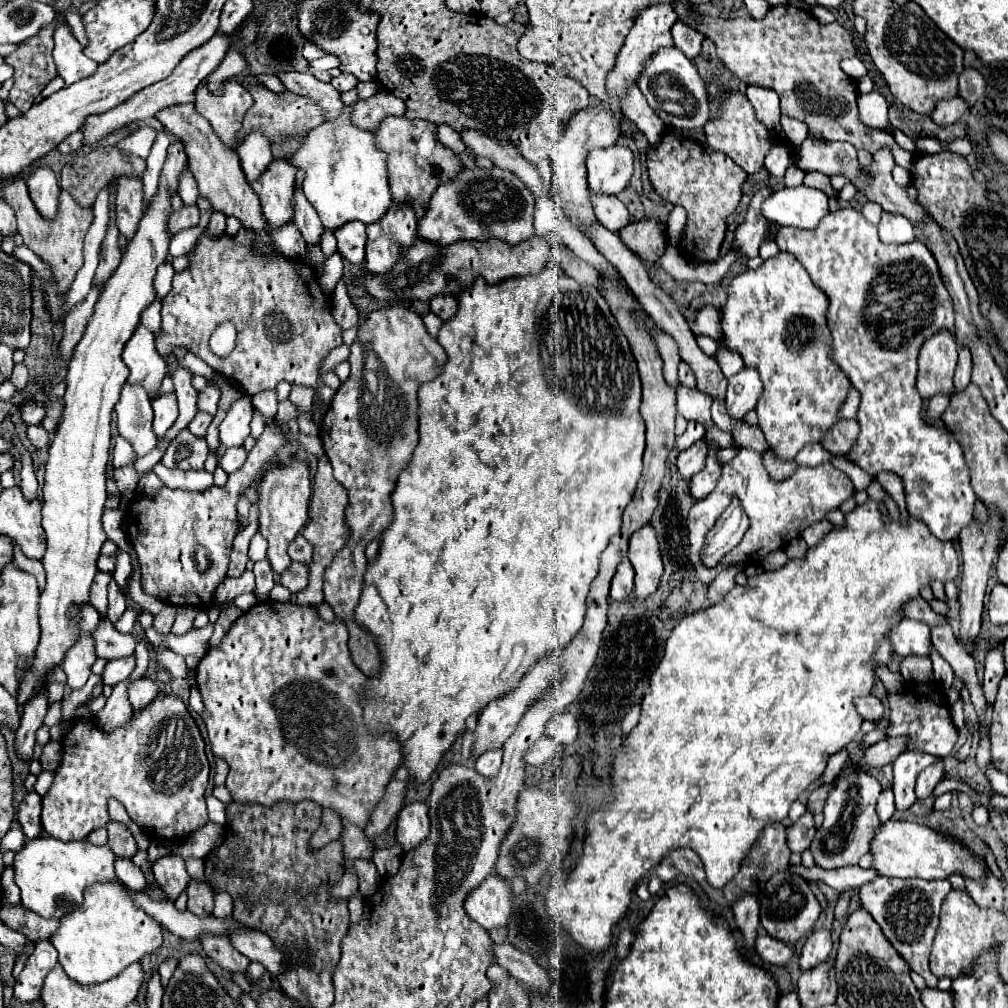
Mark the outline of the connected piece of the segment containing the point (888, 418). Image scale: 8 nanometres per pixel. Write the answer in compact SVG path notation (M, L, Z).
M841 208L827 214L815 230L797 230L791 226L779 228L775 242L781 250L791 252L809 272L813 284L827 294L827 322L833 334L833 358L841 370L849 374L851 384L861 392L861 406L857 412L861 432L855 446L847 452L847 458L871 476L877 476L881 470L899 474L905 486L907 510L921 518L939 540L957 540L961 528L969 526L973 520L977 496L969 482L969 470L961 446L949 430L931 426L921 418L923 402L915 388L917 354L921 344L941 330L955 334L953 302L941 282L941 272L931 250L917 240L899 246L883 244L877 236L877 228L855 208Z

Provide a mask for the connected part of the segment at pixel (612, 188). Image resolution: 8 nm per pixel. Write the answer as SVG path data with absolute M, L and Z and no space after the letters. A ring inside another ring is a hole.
M625 144L593 148L587 156L589 188L599 194L619 194L633 176L633 150Z

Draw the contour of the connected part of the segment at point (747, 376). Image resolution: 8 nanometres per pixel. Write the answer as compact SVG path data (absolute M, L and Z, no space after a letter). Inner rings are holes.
M745 366L739 374L729 378L727 388L727 410L735 418L743 418L749 410L753 410L763 394L763 382L755 368Z

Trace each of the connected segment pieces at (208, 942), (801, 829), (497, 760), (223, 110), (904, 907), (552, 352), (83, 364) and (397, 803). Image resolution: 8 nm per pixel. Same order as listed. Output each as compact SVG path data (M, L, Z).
M203 934L199 938L199 942L203 946L203 952L207 956L211 956L221 968L225 968L229 972L243 972L245 974L245 970L249 966L249 960L241 952L237 952L225 936Z
M805 812L797 822L793 822L791 828L787 828L789 848L793 852L799 852L799 854L811 844L813 836L815 836L815 822L813 822L811 812Z
M493 750L493 752L487 752L485 756L479 756L475 762L475 768L485 778L493 778L499 774L501 762L503 762L503 750Z
M201 82L195 96L197 112L211 122L215 134L227 148L235 148L239 144L245 112L253 104L253 96L239 82L227 82L221 96L213 96L205 82Z
M877 876L873 882L867 882L859 890L861 908L865 908L873 920L881 926L885 938L895 946L895 950L909 962L911 970L925 978L929 988L935 988L939 978L929 968L929 950L939 924L939 908L945 896L953 890L949 880L903 880Z
M551 262L549 268L537 276L509 278L493 286L485 280L477 280L473 288L459 296L459 310L453 320L443 324L437 340L445 348L449 360L439 378L425 382L419 388L419 444L411 466L399 474L397 486L391 494L395 518L381 536L377 560L367 566L365 586L355 610L357 624L379 640L383 656L381 674L371 678L365 686L367 726L377 732L397 732L403 744L403 762L417 782L425 782L431 776L443 752L449 750L457 734L465 730L467 716L483 710L493 698L507 694L519 684L521 674L525 674L525 670L529 670L541 656L561 650L561 646L571 642L577 634L585 618L589 586L599 570L599 556L607 548L609 538L621 528L621 514L633 498L645 450L645 422L639 414L641 382L629 342L601 292L593 286L583 286L573 278L569 280L569 276L559 270L559 264Z
M173 140L169 146L169 156L161 170L159 190L147 204L145 214L139 222L135 236L123 250L121 264L105 282L105 288L95 304L95 312L87 324L87 330L77 344L67 370L67 392L65 392L65 412L63 422L59 422L49 446L49 458L45 464L45 486L43 486L43 528L47 534L47 552L43 556L43 566L47 572L47 586L39 598L39 624L41 640L29 672L21 674L19 704L23 704L51 674L53 666L61 664L65 650L73 644L73 622L67 618L67 608L73 602L87 602L93 576L97 574L97 554L101 544L107 540L101 514L107 500L105 492L105 466L109 460L109 424L113 406L119 400L123 384L127 382L129 368L125 366L121 354L125 342L133 336L141 314L157 298L153 278L157 266L167 260L169 254L169 218L173 214L171 196L177 194L179 178L187 170L189 158L185 144Z
M393 778L393 780L389 782L387 790L385 790L383 800L381 800L379 806L375 808L369 826L365 828L365 834L367 834L369 840L373 840L375 836L379 836L383 830L389 828L391 820L397 816L397 812L399 812L401 806L403 806L405 794L407 794L407 780Z

